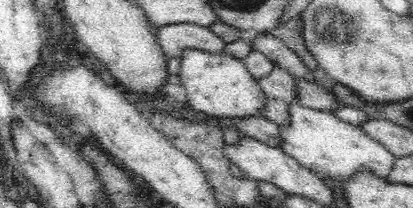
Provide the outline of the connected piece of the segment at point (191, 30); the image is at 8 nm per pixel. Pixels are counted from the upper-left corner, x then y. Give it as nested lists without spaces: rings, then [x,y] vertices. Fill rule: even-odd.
[[[180,23],[159,26],[155,29],[155,38],[165,57],[179,58],[187,47],[209,53],[221,53],[225,42],[213,34],[209,28],[193,23]]]

